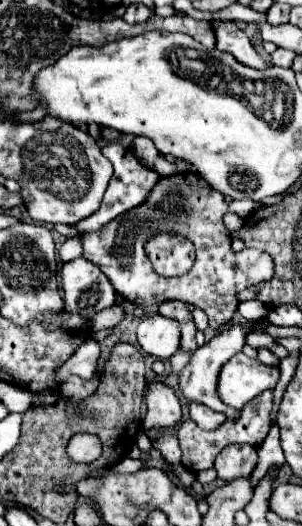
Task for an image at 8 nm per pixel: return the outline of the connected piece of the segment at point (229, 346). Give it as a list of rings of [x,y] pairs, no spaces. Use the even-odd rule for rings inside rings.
[[[230,321],[226,327],[222,327],[204,347],[198,347],[190,359],[190,363],[182,369],[180,373],[180,389],[184,393],[184,397],[188,401],[198,401],[198,403],[204,403],[208,405],[210,409],[214,411],[220,411],[228,417],[238,417],[238,411],[234,407],[228,407],[226,403],[220,401],[220,397],[216,395],[216,375],[220,373],[220,367],[224,361],[228,361],[234,353],[238,353],[244,345],[244,337],[246,337],[246,327],[242,323],[234,323]]]

